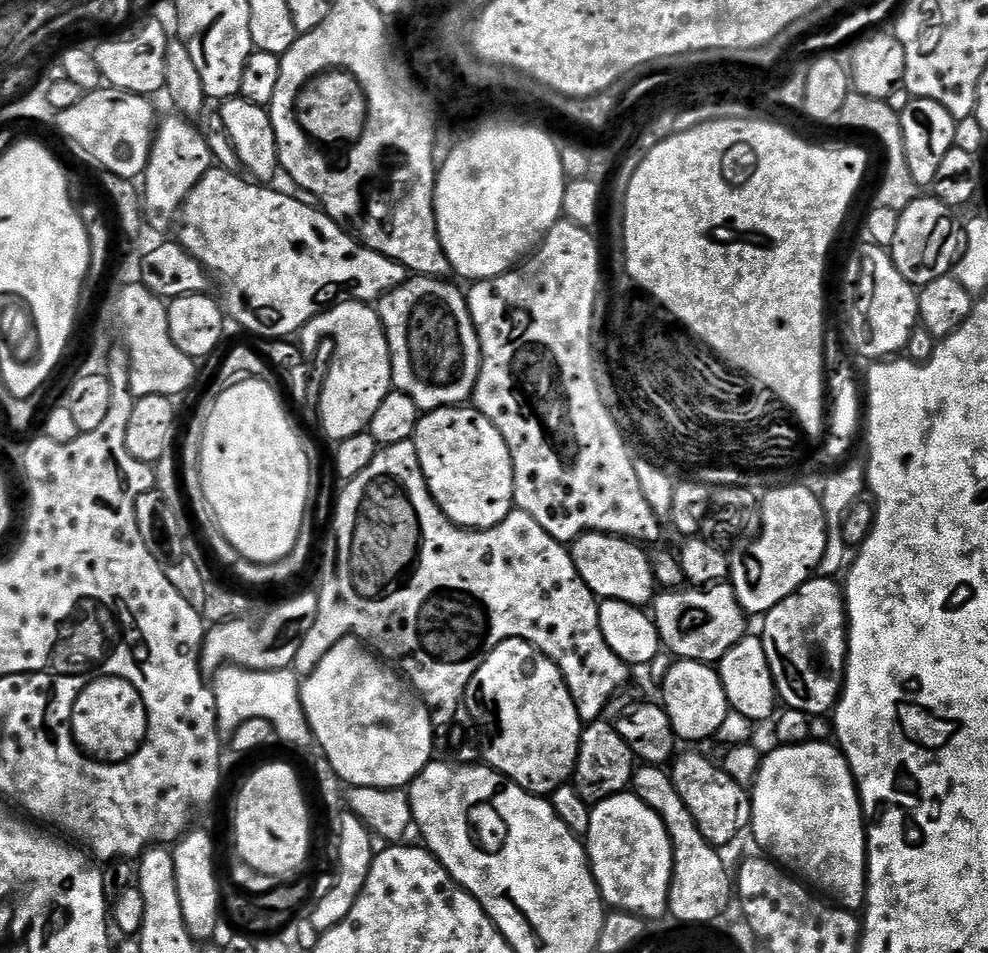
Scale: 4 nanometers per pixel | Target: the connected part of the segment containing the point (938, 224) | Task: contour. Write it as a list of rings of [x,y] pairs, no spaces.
[[[921,196],[898,215],[896,235],[890,247],[892,261],[917,288],[947,275],[955,265],[962,246],[962,228],[951,216],[954,216],[953,209],[933,196]]]

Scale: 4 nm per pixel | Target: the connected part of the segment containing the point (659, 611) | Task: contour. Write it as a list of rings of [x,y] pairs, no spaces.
[[[728,582],[657,591],[650,605],[650,615],[656,622],[661,645],[667,651],[669,648],[676,660],[693,660],[713,666],[719,665],[726,650],[749,631],[749,617]]]

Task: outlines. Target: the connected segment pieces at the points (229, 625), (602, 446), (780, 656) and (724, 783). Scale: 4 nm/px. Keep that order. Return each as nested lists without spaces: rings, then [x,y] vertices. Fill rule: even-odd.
[[[315,591],[300,592],[282,601],[273,612],[266,613],[261,624],[251,624],[251,619],[241,618],[211,625],[204,634],[200,669],[206,674],[215,674],[229,664],[237,664],[246,670],[291,668],[298,646],[302,646],[302,638],[306,638],[306,630],[310,630],[314,618],[318,618],[319,601]]]
[[[561,218],[523,263],[501,276],[475,281],[469,287],[472,289],[467,289],[468,313],[474,322],[480,343],[480,373],[472,391],[471,403],[483,416],[490,418],[498,434],[506,438],[506,446],[510,450],[514,466],[515,507],[530,514],[530,518],[534,518],[534,522],[538,522],[538,526],[542,526],[546,534],[550,534],[559,544],[565,546],[571,545],[584,532],[605,532],[608,536],[623,536],[625,540],[635,540],[644,546],[656,546],[661,543],[662,522],[650,510],[650,505],[642,494],[642,486],[638,486],[638,474],[634,474],[636,460],[624,441],[623,430],[616,425],[611,410],[604,405],[604,396],[600,393],[599,382],[596,381],[596,356],[592,353],[592,319],[596,316],[596,299],[600,296],[600,248],[592,235],[589,229],[578,226],[567,218]]]
[[[832,578],[807,580],[798,590],[794,590],[794,594],[790,594],[790,598],[771,608],[762,623],[766,662],[770,662],[777,697],[787,707],[802,710],[810,718],[827,717],[840,700],[840,692],[844,689],[844,668],[848,665],[848,611],[844,608],[843,587]]]
[[[684,752],[671,761],[670,775],[682,802],[694,814],[694,822],[698,822],[698,830],[702,830],[702,838],[717,846],[725,846],[740,831],[747,829],[752,823],[752,797],[745,785],[734,782],[730,774],[724,772],[719,763],[707,760],[700,752]]]

